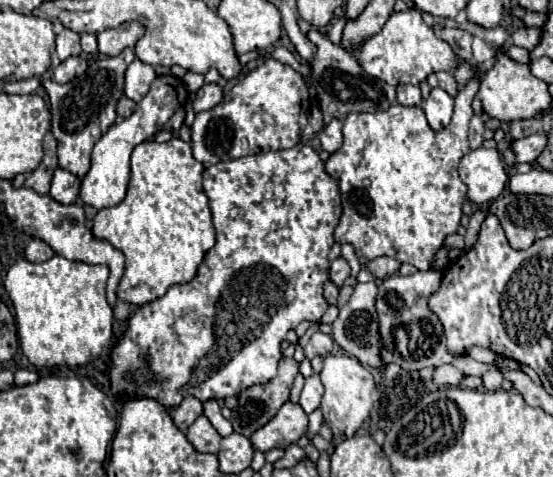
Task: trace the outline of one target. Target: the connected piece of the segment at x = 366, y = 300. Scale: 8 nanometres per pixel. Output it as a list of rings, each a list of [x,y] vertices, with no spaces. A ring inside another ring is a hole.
[[[374,282],[356,284],[350,300],[344,306],[340,306],[340,314],[332,324],[334,326],[332,338],[338,346],[342,346],[342,350],[348,356],[358,358],[364,366],[382,372],[384,362],[382,362],[382,344],[380,344],[380,322],[378,322],[378,312],[376,312],[376,288],[378,286]]]

